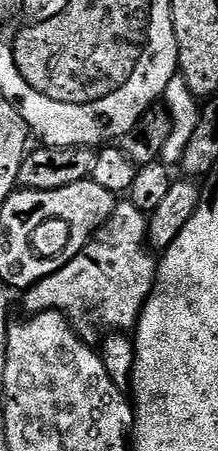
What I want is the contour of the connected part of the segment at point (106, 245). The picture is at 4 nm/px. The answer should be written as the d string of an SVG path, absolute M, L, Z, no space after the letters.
M130 200L120 201L116 205L115 211L109 216L108 222L92 235L90 242L79 254L73 256L59 271L45 276L35 286L31 286L25 291L22 298L23 306L27 309L26 313L28 315L44 314L46 310L57 310L66 316L81 341L94 347L98 347L102 343L108 331L134 331L143 306L147 302L152 288L155 287L157 258L145 245L148 238L148 215L144 211L138 210Z

